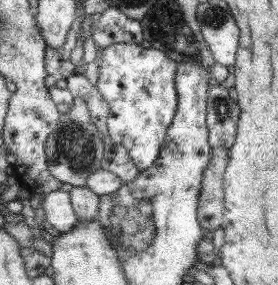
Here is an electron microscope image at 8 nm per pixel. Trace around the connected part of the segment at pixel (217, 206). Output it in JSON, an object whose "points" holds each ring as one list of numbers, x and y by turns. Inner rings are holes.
{"points":[[212,146,210,162,201,174,199,204,196,214,201,227,210,234,220,228,223,222,224,204,222,193,222,176,228,162,228,150,223,146]]}

